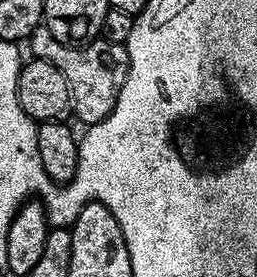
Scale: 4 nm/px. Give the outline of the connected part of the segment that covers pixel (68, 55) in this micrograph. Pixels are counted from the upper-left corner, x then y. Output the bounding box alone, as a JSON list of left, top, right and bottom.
[28,27,130,127]

